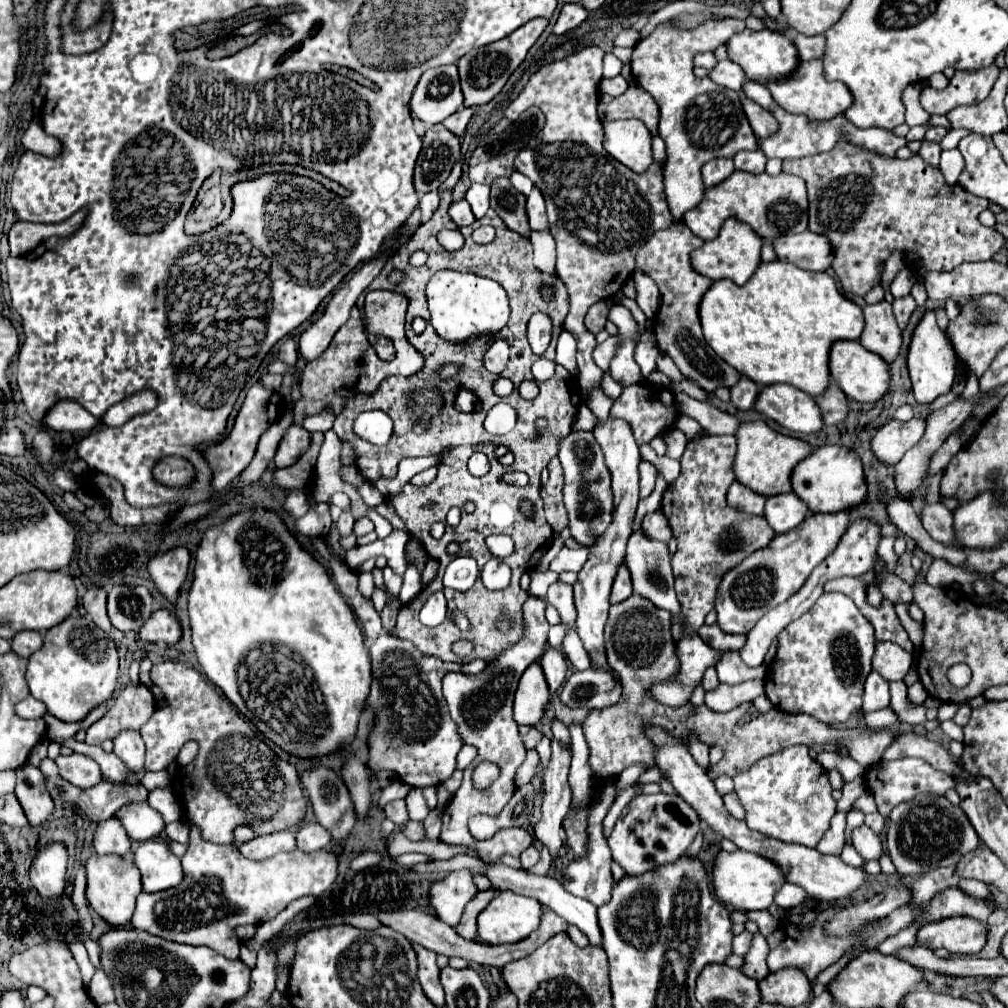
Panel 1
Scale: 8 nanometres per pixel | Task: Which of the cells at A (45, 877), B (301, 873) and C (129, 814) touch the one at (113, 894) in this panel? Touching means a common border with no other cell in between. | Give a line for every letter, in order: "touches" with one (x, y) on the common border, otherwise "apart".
A: apart
B: touches (134, 908)
C: apart

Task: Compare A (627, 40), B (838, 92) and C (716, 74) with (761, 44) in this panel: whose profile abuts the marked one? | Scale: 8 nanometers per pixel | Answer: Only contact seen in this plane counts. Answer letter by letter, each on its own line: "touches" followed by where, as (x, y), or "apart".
A: apart
B: touches (784, 76)
C: touches (739, 66)

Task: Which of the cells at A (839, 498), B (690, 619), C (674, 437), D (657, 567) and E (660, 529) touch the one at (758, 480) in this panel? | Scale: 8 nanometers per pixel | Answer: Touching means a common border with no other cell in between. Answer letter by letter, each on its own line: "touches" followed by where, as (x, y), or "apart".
A: touches (796, 465)
B: touches (733, 457)
C: apart
D: apart
E: apart

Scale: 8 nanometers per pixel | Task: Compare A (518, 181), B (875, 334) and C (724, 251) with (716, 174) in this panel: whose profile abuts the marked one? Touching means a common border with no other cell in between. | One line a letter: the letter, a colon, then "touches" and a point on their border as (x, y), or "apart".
A: apart
B: apart
C: apart

